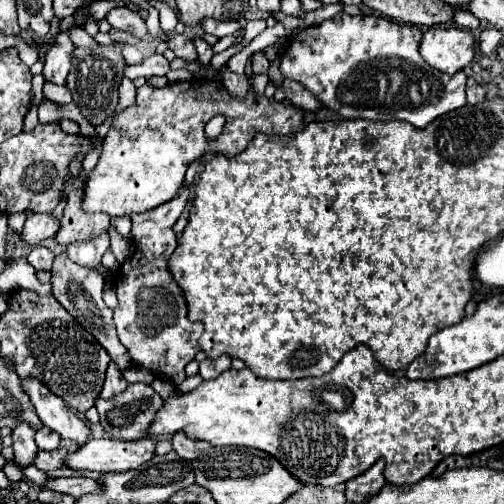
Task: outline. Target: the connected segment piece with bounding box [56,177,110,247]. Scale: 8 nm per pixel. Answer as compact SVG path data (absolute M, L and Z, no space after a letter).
M82 177L82 179L72 187L72 191L70 191L70 195L68 195L66 209L64 209L62 227L60 227L58 235L56 235L58 243L64 245L64 247L70 245L70 243L74 243L74 241L86 241L86 239L90 239L92 235L106 233L106 229L108 229L108 225L110 225L110 217L108 217L106 213L84 213L84 209L82 209L82 199L84 199L84 179L88 179L88 177Z

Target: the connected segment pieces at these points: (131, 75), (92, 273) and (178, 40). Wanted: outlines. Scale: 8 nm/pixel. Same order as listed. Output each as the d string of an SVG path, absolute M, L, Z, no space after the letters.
M152 55L148 59L144 59L144 63L140 65L128 65L126 67L126 77L128 79L136 79L136 77L152 77L152 75L166 75L170 71L170 61L166 61L166 57L162 55Z
M60 253L52 263L52 293L60 301L60 305L88 331L96 337L96 341L108 351L112 361L120 369L126 369L130 365L130 355L124 349L124 345L118 341L116 327L112 323L112 309L108 309L102 301L102 289L104 289L104 275L92 267L82 267L66 257L66 253Z
M172 35L172 37L168 37L166 43L176 53L176 57L180 57L184 61L196 61L198 59L194 43L192 43L190 37L186 37L186 35Z

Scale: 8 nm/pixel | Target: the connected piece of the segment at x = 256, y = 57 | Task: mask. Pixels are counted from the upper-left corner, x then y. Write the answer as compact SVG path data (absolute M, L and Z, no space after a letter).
M264 51L254 53L250 61L252 61L252 71L254 71L254 73L266 73L266 71L268 71L268 67L270 67L270 63L268 63L268 59L266 59Z

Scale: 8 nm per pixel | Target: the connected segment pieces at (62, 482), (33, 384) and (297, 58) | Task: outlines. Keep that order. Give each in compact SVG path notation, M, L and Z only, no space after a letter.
M62 477L62 479L52 479L52 483L46 481L44 487L46 489L52 489L52 491L58 491L58 493L72 495L74 499L78 499L80 495L86 495L86 493L100 491L98 481L88 479L88 477Z
M28 377L20 381L24 393L28 393L40 421L48 425L52 431L56 431L60 437L68 437L76 441L78 445L84 445L90 435L90 427L72 411L66 407L64 399L54 395L44 383Z
M340 13L316 27L300 31L286 53L282 55L280 71L284 77L300 81L308 91L312 91L324 107L340 113L344 119L370 119L370 121L392 121L404 119L418 129L424 129L436 117L460 109L466 105L466 73L458 71L454 75L436 73L420 57L422 29L416 25L404 25L400 21L390 21L378 15L348 15Z

